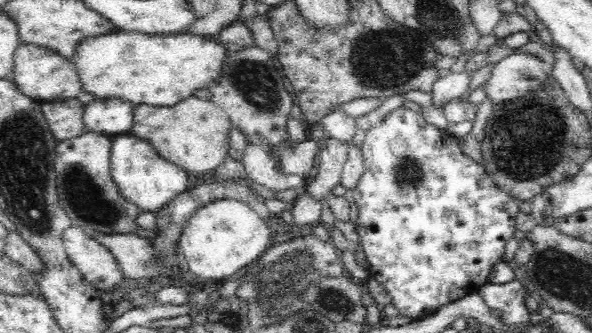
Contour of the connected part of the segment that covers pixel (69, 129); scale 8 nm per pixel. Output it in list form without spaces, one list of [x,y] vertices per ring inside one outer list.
[[[77,98],[65,102],[44,102],[42,112],[57,142],[67,141],[85,134],[83,123],[85,106]]]

